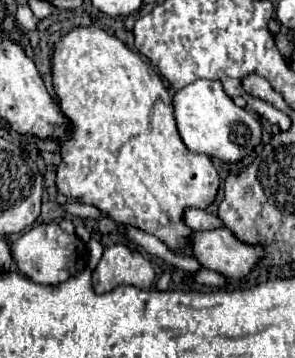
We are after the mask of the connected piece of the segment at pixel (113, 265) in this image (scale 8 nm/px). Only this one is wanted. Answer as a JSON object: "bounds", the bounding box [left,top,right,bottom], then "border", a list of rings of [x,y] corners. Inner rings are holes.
{"bounds":[92,245,156,295],"border":[[[126,245],[108,247],[98,267],[92,271],[92,285],[100,295],[112,291],[118,285],[152,289],[154,281],[156,273],[152,269],[152,263]]]}

